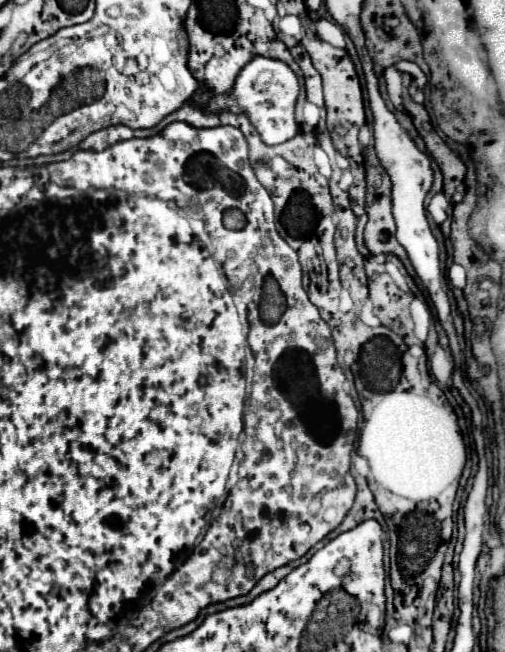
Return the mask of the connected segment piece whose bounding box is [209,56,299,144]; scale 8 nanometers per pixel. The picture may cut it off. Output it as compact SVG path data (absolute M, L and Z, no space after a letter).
M253 56L253 60L237 76L233 90L229 94L221 94L221 98L211 98L209 110L213 112L213 110L229 108L235 114L245 112L251 118L253 126L257 128L265 144L279 144L297 134L297 122L293 116L297 96L299 96L297 76L285 62L263 58L263 56Z

